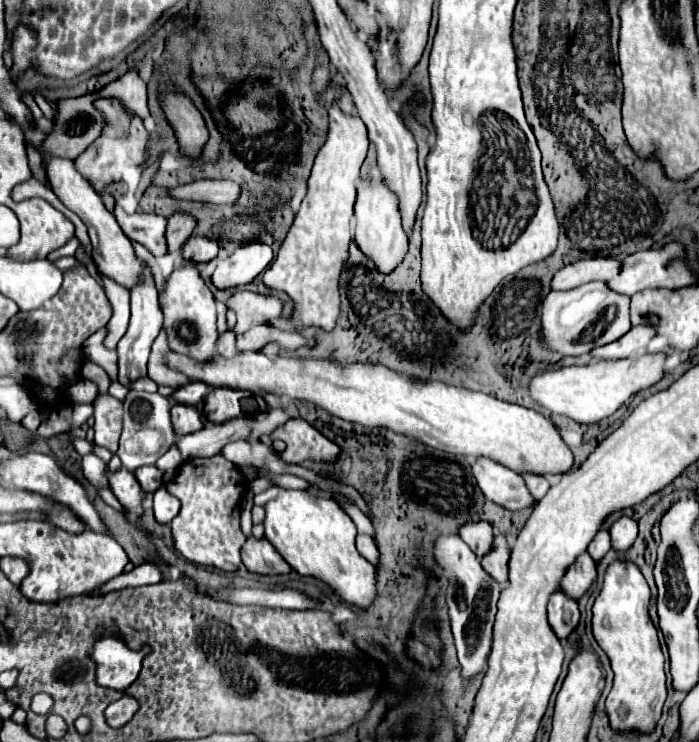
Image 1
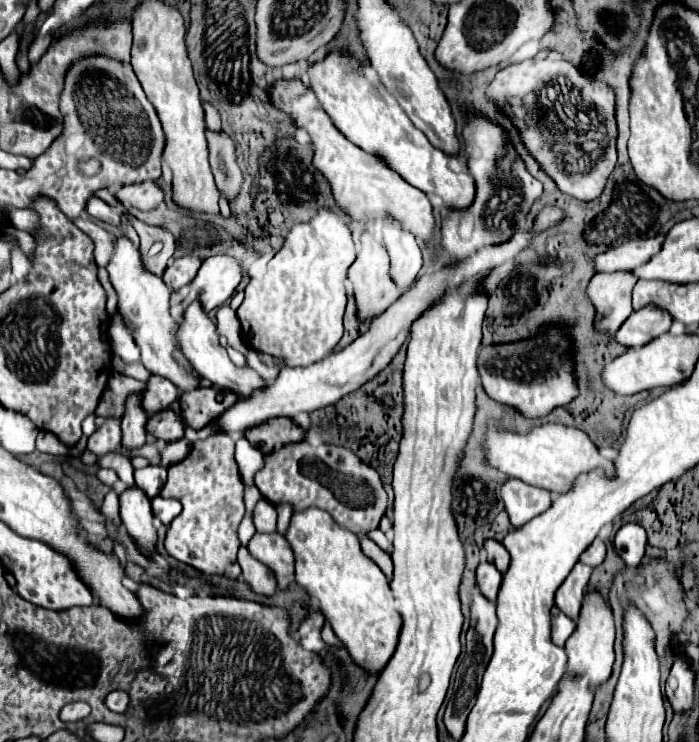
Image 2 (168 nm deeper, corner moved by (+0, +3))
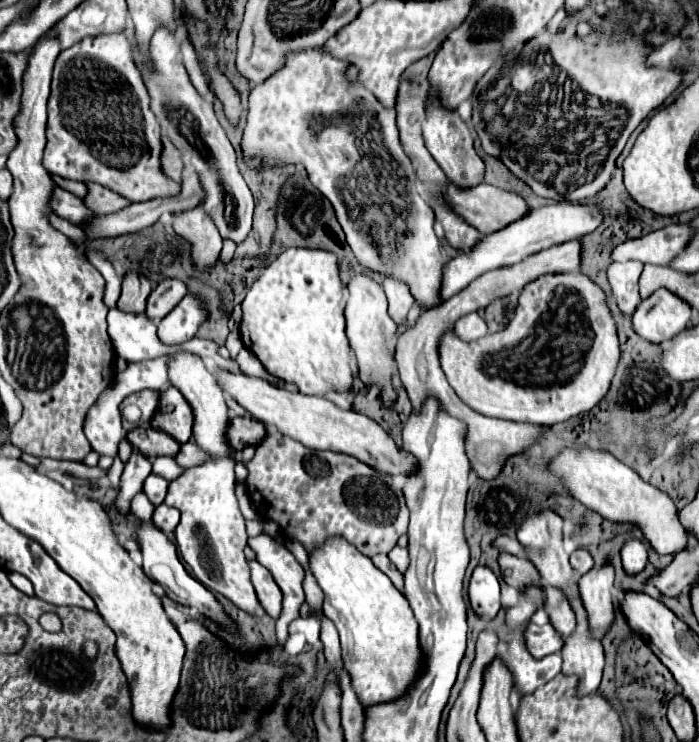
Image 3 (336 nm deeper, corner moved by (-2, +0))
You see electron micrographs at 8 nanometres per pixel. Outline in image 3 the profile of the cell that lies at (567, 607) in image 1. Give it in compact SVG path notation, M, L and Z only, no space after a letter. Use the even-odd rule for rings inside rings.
M533 622L527 624L527 650L531 650L533 658L543 658L555 652L561 652L563 638L553 630L551 624L537 626Z

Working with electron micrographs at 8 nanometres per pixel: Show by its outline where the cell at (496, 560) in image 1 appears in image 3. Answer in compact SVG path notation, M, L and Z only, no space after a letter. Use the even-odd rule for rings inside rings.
M477 566L469 582L469 604L481 618L495 618L501 610L499 580L487 566Z

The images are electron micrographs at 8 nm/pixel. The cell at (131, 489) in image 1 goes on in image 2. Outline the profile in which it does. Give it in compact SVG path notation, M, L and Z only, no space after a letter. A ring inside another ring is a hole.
M137 485L127 487L119 493L119 515L121 523L127 529L127 533L145 547L147 553L155 551L155 527L153 527L153 513L151 513L151 501Z

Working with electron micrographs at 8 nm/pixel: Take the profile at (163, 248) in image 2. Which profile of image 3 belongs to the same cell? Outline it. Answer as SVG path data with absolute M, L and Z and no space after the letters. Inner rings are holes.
M129 272L123 278L123 286L121 286L121 296L117 300L119 310L127 312L127 314L139 314L145 312L145 302L151 294L151 282L143 276L139 276L137 272Z

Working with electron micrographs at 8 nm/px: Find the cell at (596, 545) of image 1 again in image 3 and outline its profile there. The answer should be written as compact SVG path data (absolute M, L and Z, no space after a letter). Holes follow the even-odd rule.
M579 548L579 550L575 550L575 552L571 554L571 566L573 566L573 570L575 570L579 576L583 576L583 574L587 574L587 572L593 568L593 558L591 558L591 554L589 554L587 550Z

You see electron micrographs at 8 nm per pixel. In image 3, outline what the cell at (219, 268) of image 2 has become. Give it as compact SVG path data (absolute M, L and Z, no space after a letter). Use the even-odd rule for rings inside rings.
M185 296L157 326L157 336L165 346L177 346L191 340L197 326L207 318L207 310L195 296Z

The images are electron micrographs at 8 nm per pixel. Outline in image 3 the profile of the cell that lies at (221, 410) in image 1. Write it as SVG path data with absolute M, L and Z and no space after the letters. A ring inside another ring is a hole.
M175 386L159 392L159 410L151 418L151 426L159 426L159 430L167 430L171 438L179 444L185 444L191 436L193 426L193 412L187 400Z

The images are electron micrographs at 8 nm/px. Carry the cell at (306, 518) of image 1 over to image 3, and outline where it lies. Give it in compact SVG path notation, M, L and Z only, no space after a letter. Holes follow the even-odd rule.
M341 536L329 538L317 548L309 556L309 566L325 592L323 612L339 630L343 666L351 674L351 686L355 686L363 710L399 698L411 686L411 678L415 678L415 670L419 668L419 624L407 598L369 558Z

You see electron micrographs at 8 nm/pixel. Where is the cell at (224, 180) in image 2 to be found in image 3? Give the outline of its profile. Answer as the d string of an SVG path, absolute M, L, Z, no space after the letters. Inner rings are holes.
M157 30L151 38L151 62L159 74L147 74L143 66L139 66L139 50L135 50L135 38L131 38L133 46L133 62L143 76L143 82L149 90L149 106L157 116L161 132L183 152L185 162L191 162L195 172L201 176L205 188L205 206L207 214L215 222L223 240L233 240L241 244L249 230L251 230L251 216L253 216L253 196L239 172L237 152L231 146L225 130L221 128L215 112L213 102L205 100L191 84L189 74L181 62L179 54L179 38L175 38L169 30Z

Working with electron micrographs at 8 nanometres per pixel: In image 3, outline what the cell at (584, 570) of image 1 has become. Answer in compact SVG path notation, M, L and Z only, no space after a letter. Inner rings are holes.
M547 586L547 602L543 602L543 608L551 620L551 626L563 634L563 638L571 636L575 632L575 612L569 606L569 600L561 594L561 590Z

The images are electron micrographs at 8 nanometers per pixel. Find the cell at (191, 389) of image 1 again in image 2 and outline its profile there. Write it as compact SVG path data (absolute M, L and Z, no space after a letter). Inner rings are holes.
M151 375L147 391L143 393L143 407L147 413L157 413L165 407L175 405L179 399L179 387L161 375Z

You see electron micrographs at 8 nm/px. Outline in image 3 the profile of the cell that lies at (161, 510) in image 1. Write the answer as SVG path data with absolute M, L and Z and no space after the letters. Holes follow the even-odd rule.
M161 504L155 508L153 512L153 524L163 530L165 534L173 532L179 524L179 510L177 508L169 508L167 504Z

